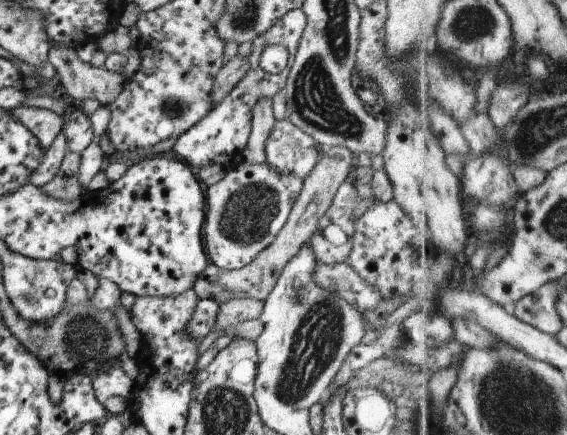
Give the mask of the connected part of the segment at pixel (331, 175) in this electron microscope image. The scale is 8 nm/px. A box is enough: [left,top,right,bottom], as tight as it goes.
[192,145,355,305]

